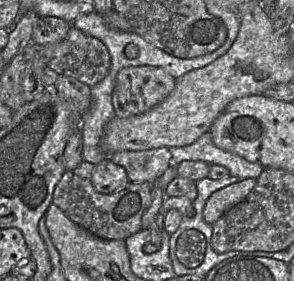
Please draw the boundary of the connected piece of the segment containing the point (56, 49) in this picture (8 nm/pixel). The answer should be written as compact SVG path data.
M73 26L62 41L38 48L49 69L89 87L103 80L110 69L111 59L106 46Z

